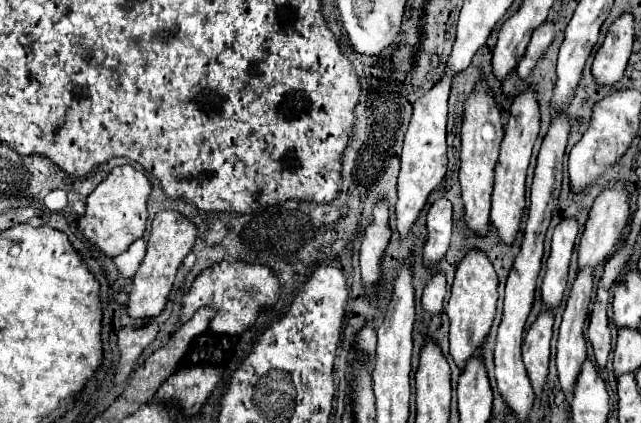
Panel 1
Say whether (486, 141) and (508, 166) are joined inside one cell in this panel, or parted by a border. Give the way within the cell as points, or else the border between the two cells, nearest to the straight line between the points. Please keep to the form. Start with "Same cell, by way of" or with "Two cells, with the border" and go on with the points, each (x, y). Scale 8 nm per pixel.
Two cells, with the border (491, 225), (490, 208), (492, 190), (494, 187), (494, 170), (498, 163), (498, 158), (500, 155), (500, 146), (504, 137), (505, 126)

